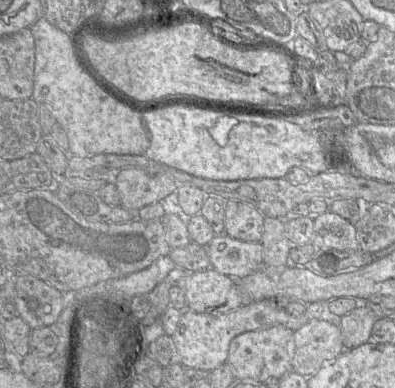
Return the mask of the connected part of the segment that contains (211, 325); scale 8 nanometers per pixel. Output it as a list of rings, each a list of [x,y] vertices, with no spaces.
[[[265,299],[243,303],[235,310],[218,315],[197,313],[185,309],[182,311],[177,327],[171,337],[180,356],[180,363],[184,367],[212,371],[227,361],[229,345],[232,339],[239,334],[277,325],[296,331],[315,319],[338,321],[339,318],[329,311],[328,301],[309,303],[302,315],[293,316],[285,309],[279,308],[275,300]]]

